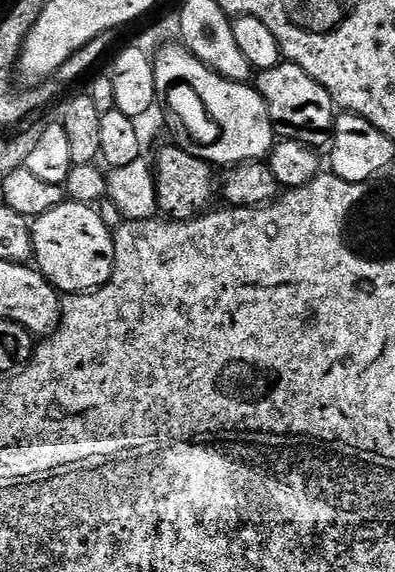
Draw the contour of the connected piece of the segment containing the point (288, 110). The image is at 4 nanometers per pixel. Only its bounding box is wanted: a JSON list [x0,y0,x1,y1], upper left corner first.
[254,62,338,146]

